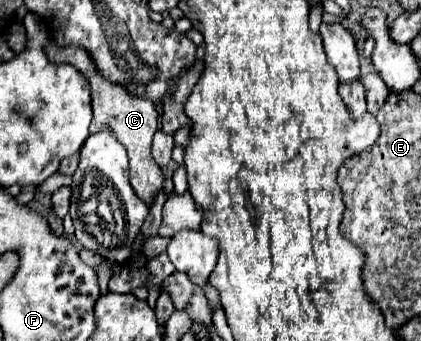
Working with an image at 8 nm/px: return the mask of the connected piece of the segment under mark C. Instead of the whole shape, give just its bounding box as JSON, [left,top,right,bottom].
[45,42,165,206]

